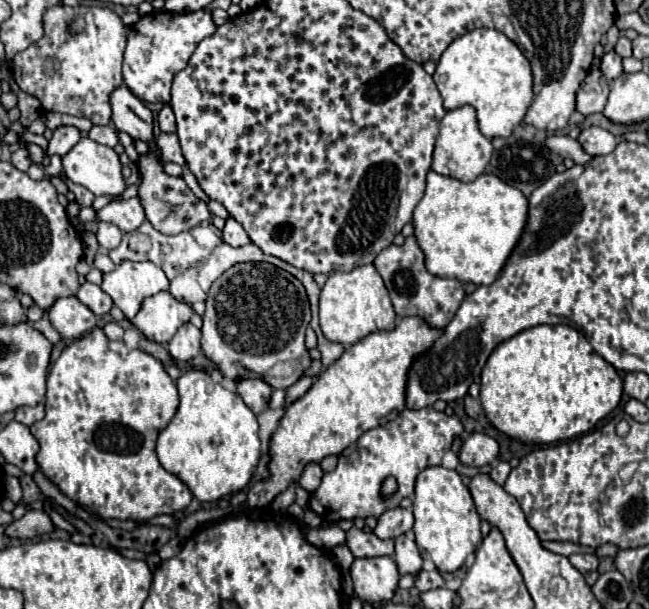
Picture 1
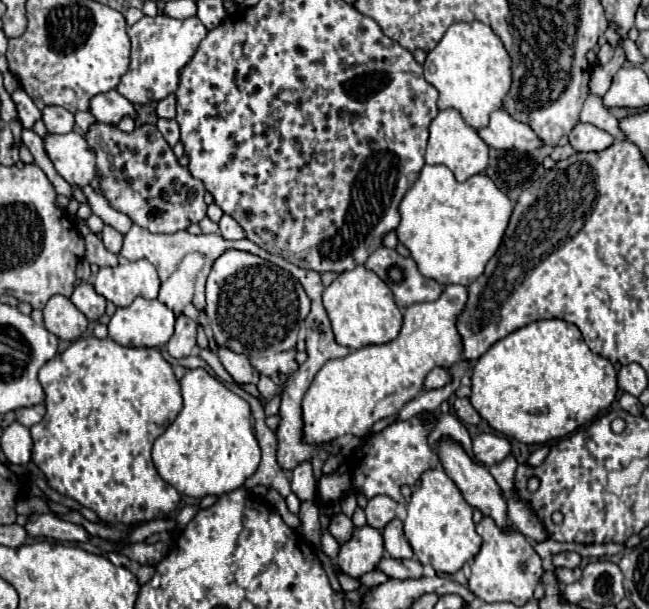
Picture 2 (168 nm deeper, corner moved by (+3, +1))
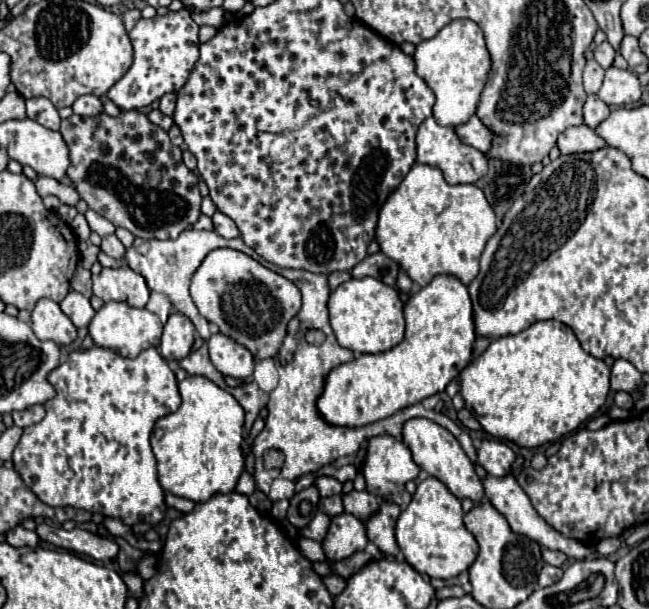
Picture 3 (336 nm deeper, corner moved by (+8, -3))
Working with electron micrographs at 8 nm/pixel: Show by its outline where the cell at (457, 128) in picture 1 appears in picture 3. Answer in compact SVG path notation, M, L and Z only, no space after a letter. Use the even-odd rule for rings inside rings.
M428 117L420 125L418 135L416 135L416 149L418 149L418 163L426 163L426 165L434 165L434 167L442 169L442 173L450 185L474 183L480 177L484 177L488 171L486 155L476 151L474 147L462 143L460 137L456 135L454 127L442 127L436 123L434 117Z

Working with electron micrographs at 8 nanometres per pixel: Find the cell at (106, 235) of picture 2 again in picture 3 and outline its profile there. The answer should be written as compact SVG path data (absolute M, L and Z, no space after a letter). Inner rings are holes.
M106 235L106 237L102 237L100 249L102 249L108 257L114 257L114 259L122 259L122 257L124 257L124 251L126 251L124 245L118 241L116 235Z

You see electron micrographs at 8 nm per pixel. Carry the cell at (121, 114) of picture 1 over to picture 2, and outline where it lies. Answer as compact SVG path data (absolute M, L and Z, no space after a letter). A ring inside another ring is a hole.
M115 89L91 97L91 101L89 101L89 113L91 113L97 121L113 123L113 125L117 125L117 123L121 121L121 117L125 117L125 115L135 117L133 103L129 103L129 101L127 101L121 93L117 93Z

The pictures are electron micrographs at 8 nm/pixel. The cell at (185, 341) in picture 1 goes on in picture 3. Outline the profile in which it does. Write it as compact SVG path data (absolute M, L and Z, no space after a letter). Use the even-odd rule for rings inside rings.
M172 313L164 325L162 341L160 341L160 355L166 361L180 361L186 357L194 343L194 325L182 313Z

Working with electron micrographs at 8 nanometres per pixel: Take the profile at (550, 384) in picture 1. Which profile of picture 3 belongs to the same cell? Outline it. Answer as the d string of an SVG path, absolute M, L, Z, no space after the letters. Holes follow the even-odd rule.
M538 321L528 329L494 339L460 375L466 407L474 413L486 433L512 441L520 447L538 447L556 441L586 423L604 403L610 391L610 369L602 359L586 353L572 329L560 321Z

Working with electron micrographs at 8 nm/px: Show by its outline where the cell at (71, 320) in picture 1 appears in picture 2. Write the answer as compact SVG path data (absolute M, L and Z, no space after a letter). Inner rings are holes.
M53 295L43 309L43 325L65 341L79 339L87 329L87 317L63 295Z

